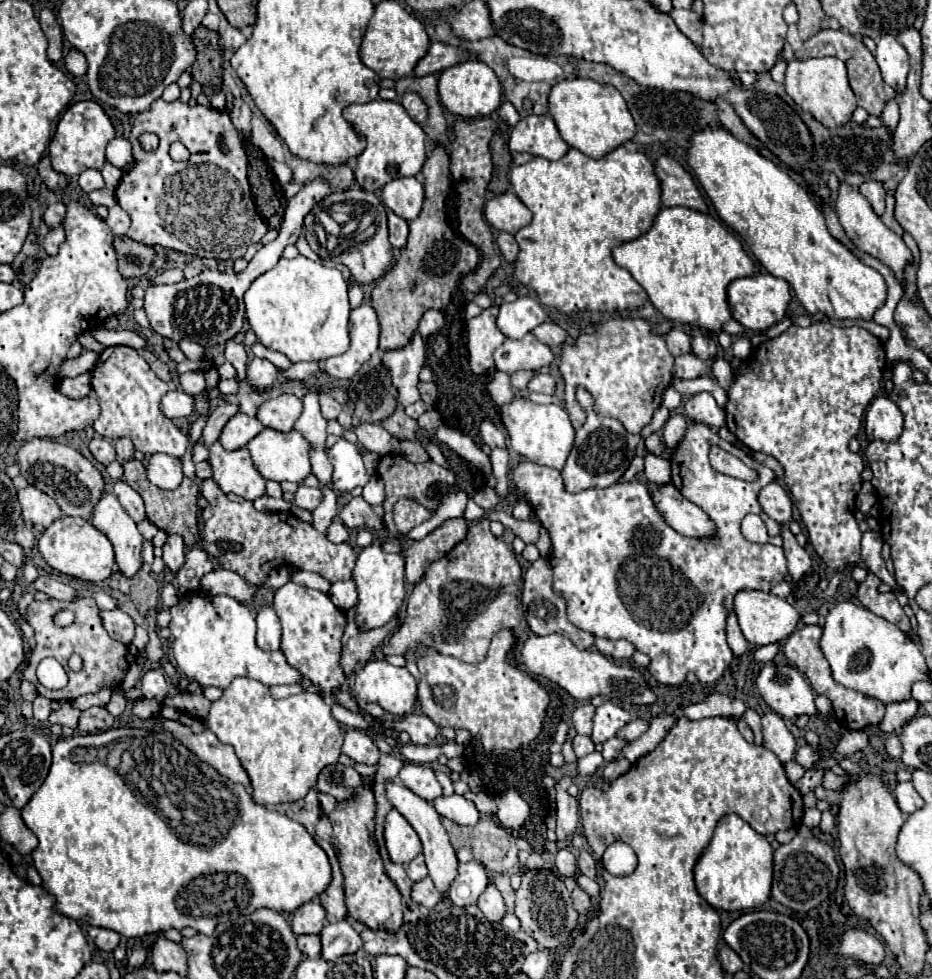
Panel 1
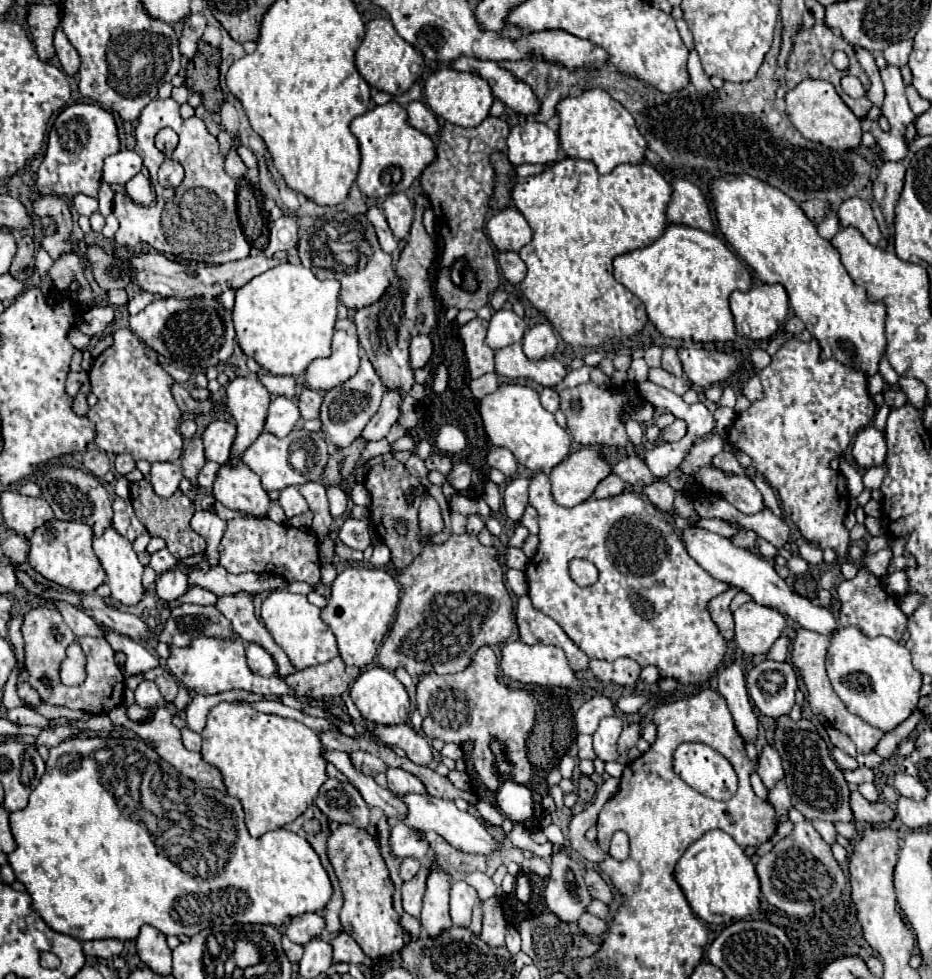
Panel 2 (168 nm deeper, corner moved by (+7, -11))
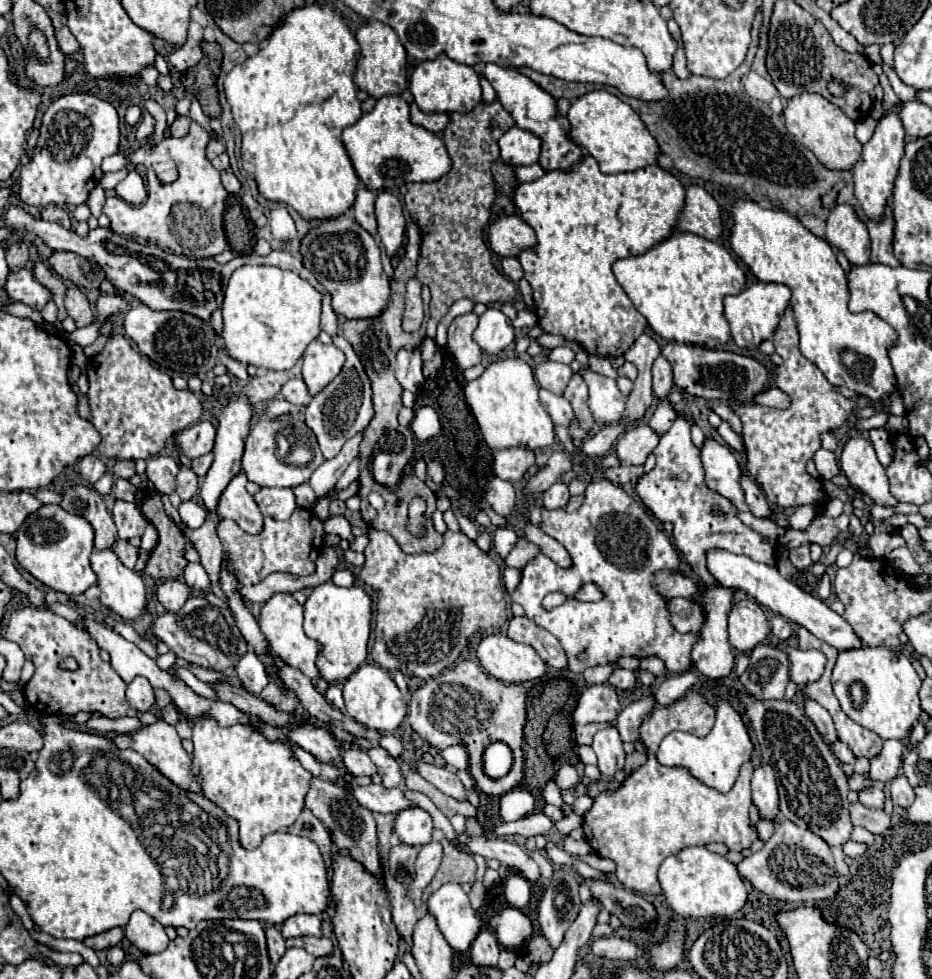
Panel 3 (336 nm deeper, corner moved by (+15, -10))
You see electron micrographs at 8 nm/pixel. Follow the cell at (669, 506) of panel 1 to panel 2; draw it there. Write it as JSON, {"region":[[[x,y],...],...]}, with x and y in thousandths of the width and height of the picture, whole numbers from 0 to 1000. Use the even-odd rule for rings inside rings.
{"region":[[[735,539],[733,541],[733,554],[735,554],[735,560],[737,560],[739,568],[750,578],[754,578],[765,590],[769,590],[774,594],[780,594],[786,601],[795,601],[812,617],[833,621],[838,627],[844,627],[844,631],[849,631],[851,635],[855,635],[857,639],[862,639],[864,644],[879,646],[879,648],[885,648],[885,650],[892,650],[894,646],[898,646],[898,633],[896,633],[896,629],[887,621],[877,619],[868,611],[862,611],[855,605],[851,605],[844,599],[844,594],[834,586],[829,574],[819,572],[819,570],[810,568],[808,564],[789,558],[784,552],[780,552],[780,550],[771,547],[771,545],[759,543],[754,539]]]}

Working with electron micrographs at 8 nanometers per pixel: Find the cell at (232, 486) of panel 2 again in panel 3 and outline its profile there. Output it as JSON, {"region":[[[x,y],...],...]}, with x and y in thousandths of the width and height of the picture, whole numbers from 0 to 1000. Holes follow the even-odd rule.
{"region":[[[263,483],[250,487],[250,491],[241,497],[241,504],[235,508],[233,524],[239,530],[250,530],[261,542],[274,546],[282,540],[282,526],[274,510],[265,504],[265,493]]]}

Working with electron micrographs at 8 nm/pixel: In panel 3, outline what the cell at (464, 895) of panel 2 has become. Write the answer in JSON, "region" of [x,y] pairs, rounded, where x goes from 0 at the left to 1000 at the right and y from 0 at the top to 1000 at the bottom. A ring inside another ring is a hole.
{"region":[[[477,902],[473,904],[458,920],[460,931],[467,935],[473,953],[477,955],[480,963],[488,971],[501,971],[505,961],[518,947],[518,941],[503,924],[501,912],[495,904]]]}

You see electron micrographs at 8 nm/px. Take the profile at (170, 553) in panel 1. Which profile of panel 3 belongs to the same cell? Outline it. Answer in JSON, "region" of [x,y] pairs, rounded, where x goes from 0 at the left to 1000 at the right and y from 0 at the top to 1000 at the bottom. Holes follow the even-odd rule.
{"region":[[[179,591],[168,602],[168,612],[179,624],[192,624],[194,618],[203,612],[203,600],[194,591]]]}

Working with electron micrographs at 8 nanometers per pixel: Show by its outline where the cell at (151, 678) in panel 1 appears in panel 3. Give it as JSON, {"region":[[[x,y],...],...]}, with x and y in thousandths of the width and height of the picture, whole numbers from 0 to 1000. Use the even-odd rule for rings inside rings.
{"region":[[[145,692],[136,700],[136,718],[151,728],[162,724],[162,720],[166,718],[166,710],[164,702],[160,700],[160,696],[156,696],[156,692]]]}

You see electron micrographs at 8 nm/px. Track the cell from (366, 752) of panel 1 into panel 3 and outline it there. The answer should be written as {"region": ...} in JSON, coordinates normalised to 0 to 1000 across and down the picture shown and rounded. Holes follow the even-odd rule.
{"region":[[[372,765],[372,767],[368,767],[368,775],[370,775],[372,785],[379,792],[402,792],[405,790],[402,779],[396,775],[396,771],[392,767]]]}

